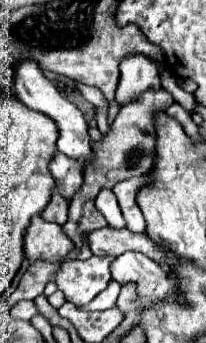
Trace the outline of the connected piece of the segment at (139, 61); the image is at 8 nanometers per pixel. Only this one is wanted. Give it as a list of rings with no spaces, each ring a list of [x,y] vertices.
[[[128,54],[120,62],[120,84],[116,90],[116,100],[120,106],[140,98],[148,88],[160,88],[156,62],[144,54]]]

